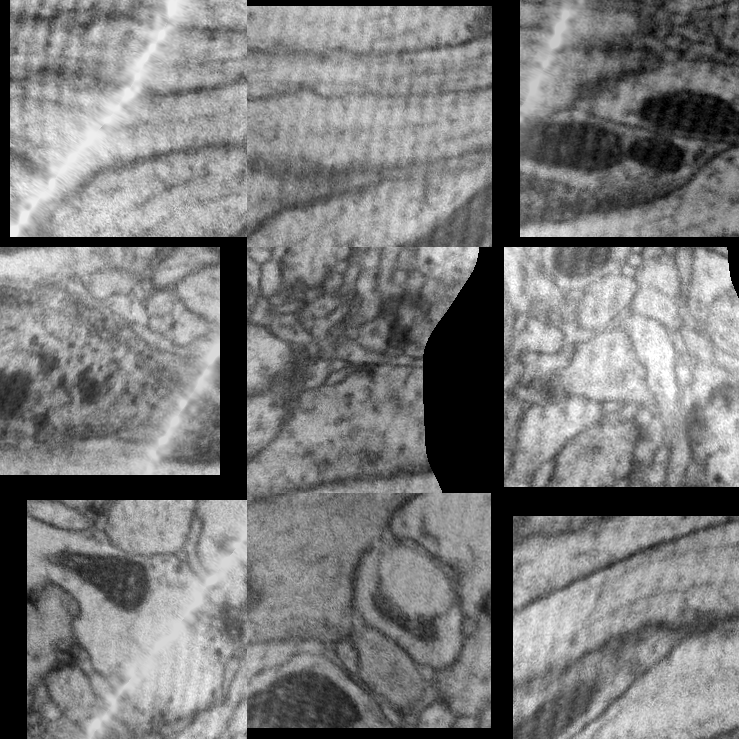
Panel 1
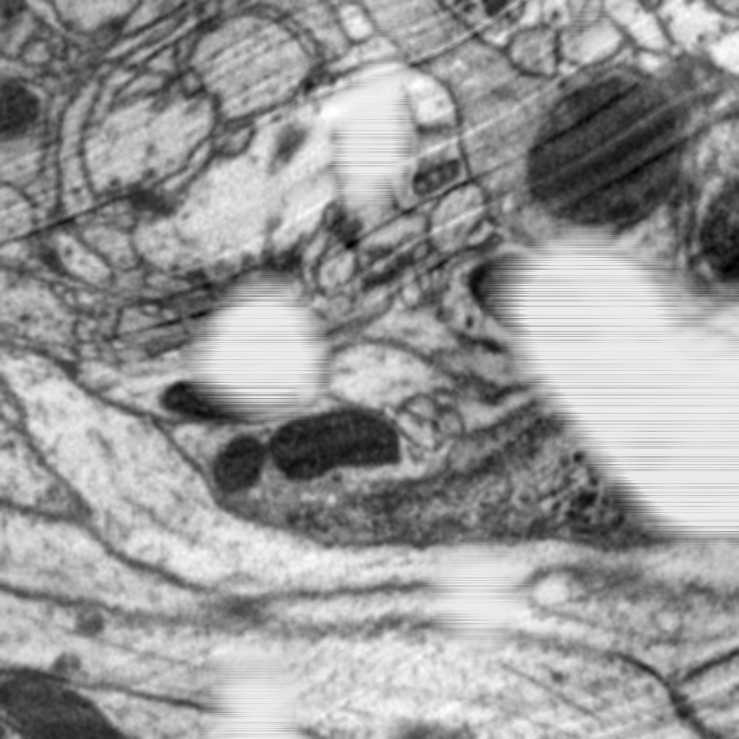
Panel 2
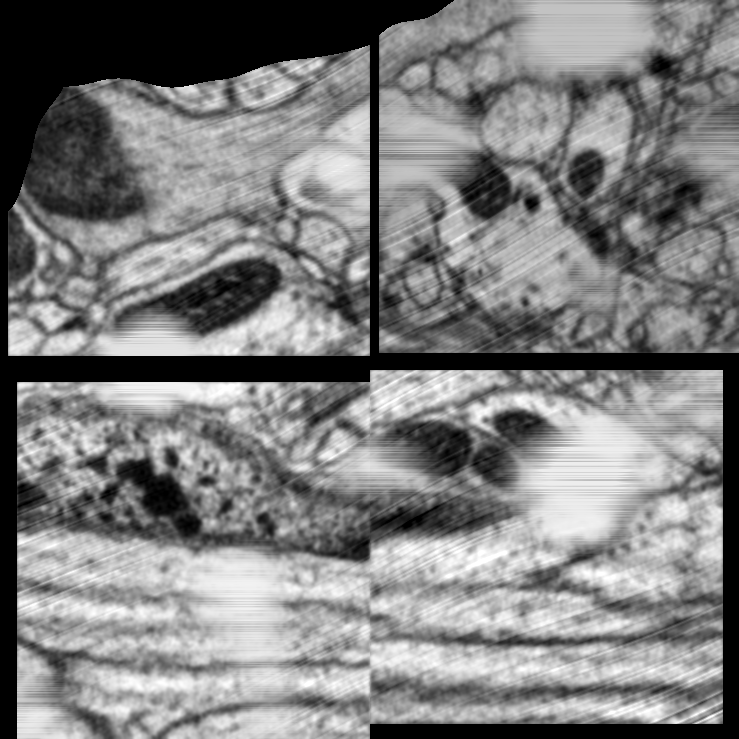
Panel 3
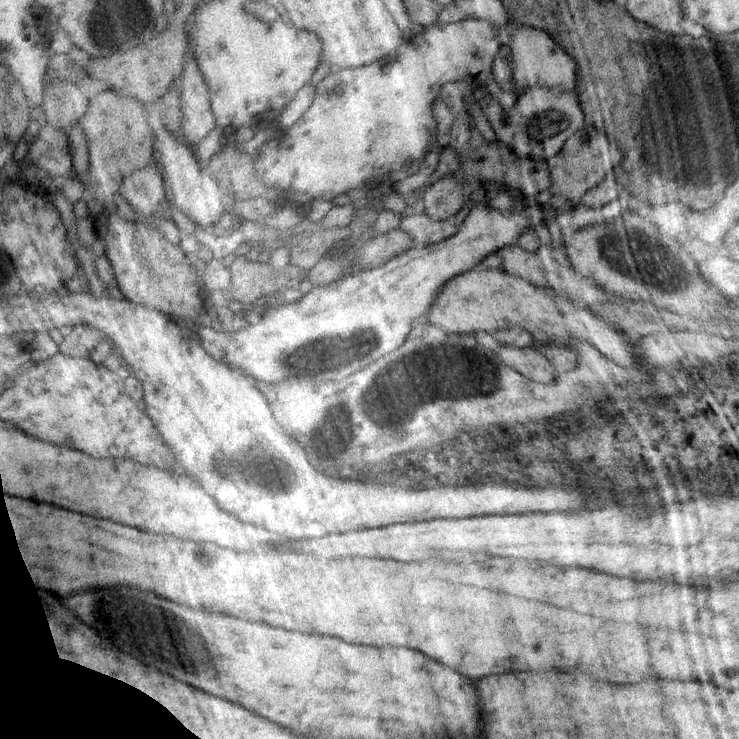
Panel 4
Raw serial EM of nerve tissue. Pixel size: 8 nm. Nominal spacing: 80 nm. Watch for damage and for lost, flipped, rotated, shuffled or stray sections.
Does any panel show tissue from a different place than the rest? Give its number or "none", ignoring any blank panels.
none

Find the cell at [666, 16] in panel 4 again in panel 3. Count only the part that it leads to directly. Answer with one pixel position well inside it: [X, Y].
[256, 86]

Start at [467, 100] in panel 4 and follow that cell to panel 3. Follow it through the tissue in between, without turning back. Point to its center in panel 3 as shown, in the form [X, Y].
[408, 230]

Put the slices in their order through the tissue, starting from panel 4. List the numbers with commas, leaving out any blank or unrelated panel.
4, 2, 1, 3

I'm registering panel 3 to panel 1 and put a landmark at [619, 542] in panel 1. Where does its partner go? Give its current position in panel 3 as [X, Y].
[662, 621]

